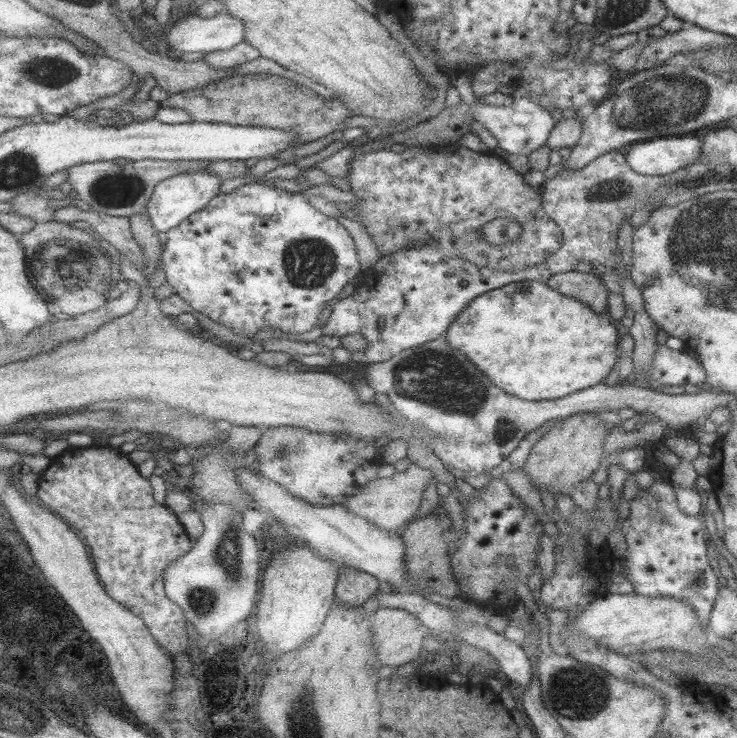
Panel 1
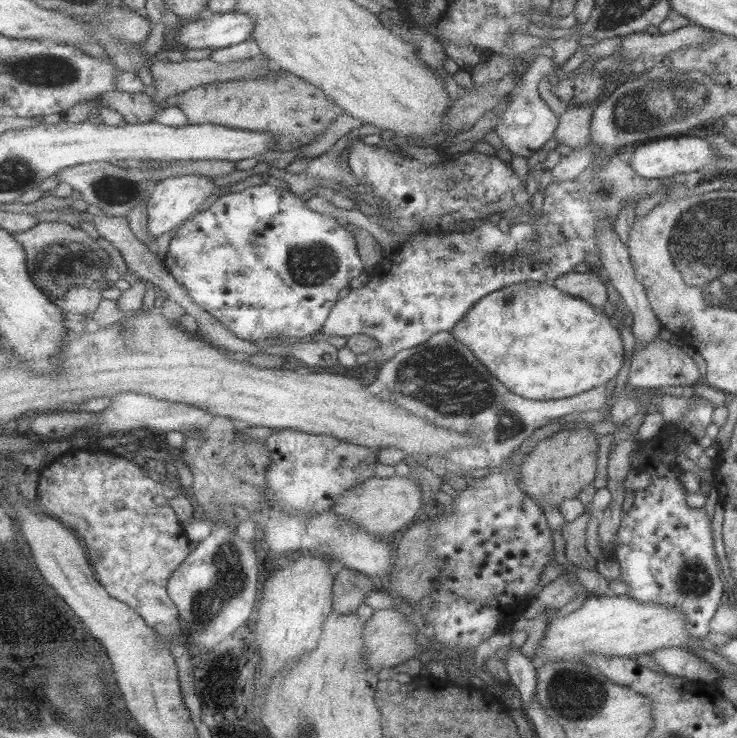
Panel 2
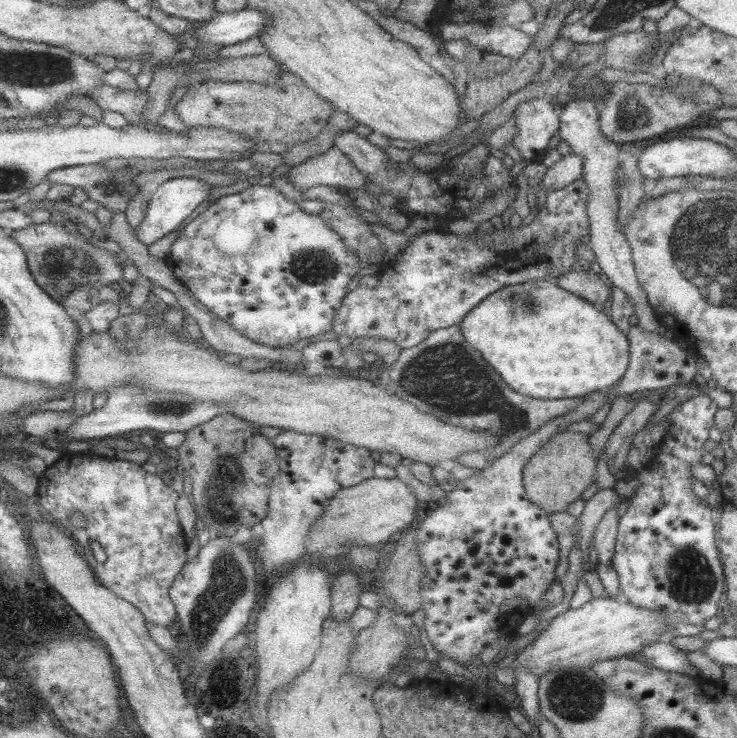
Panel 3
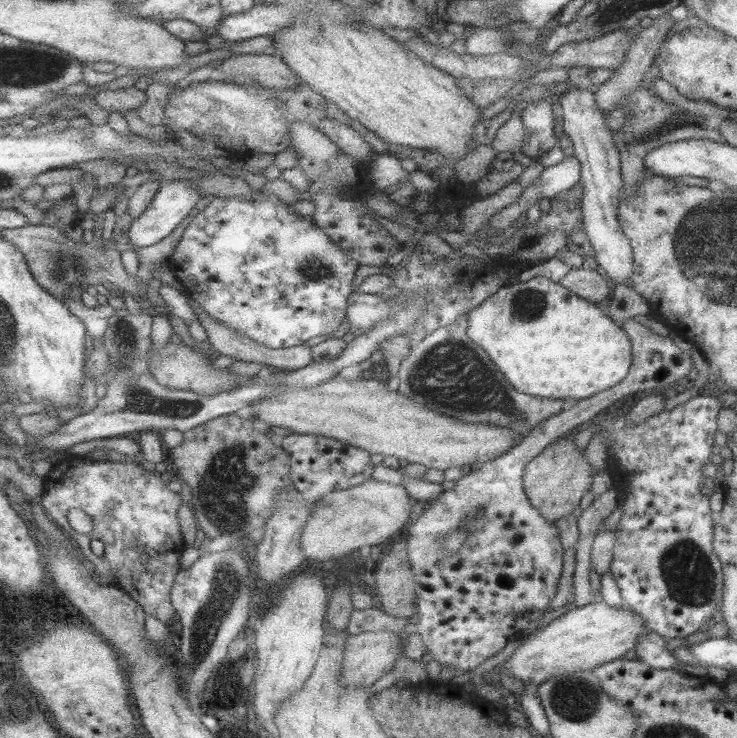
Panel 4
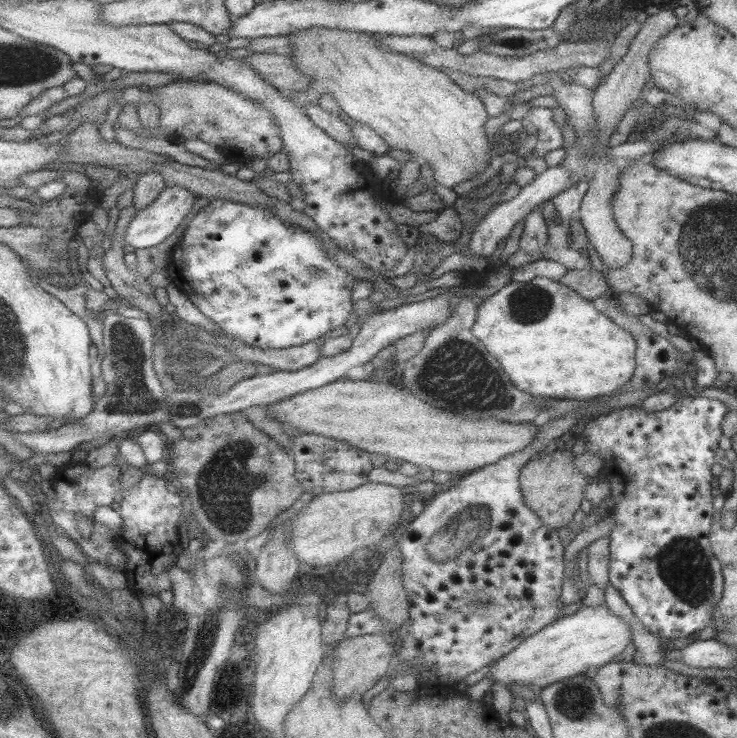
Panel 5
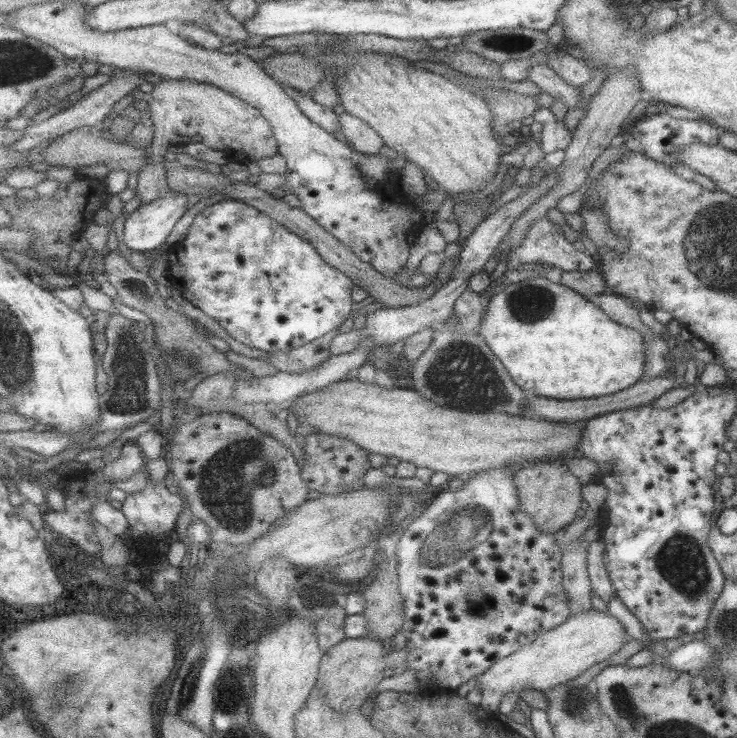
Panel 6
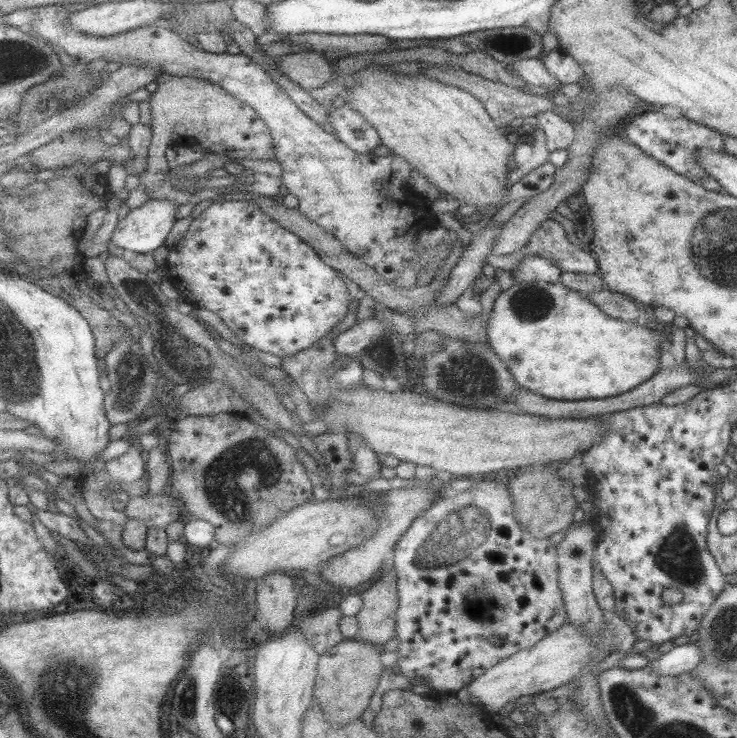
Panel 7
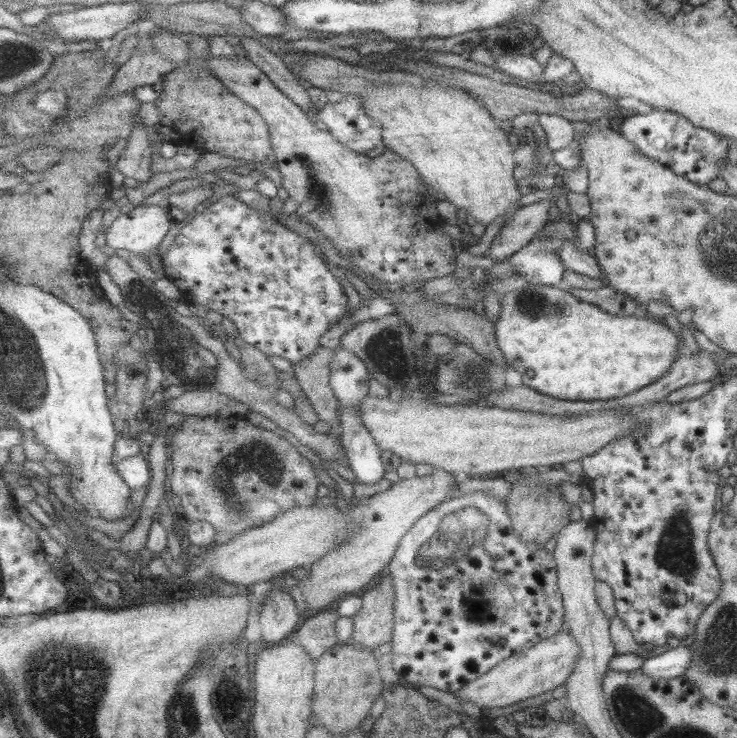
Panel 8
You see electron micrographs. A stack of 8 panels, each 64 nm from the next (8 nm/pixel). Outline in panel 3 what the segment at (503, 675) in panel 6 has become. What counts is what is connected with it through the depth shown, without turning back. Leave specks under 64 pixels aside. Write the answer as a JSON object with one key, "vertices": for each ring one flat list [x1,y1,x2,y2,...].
{"vertices":[[605,596,591,597,585,604,553,617,547,628,525,648,516,651,513,668,523,667,537,678,552,668,589,667,593,661,626,657,658,640,671,640,670,624,655,611]]}

